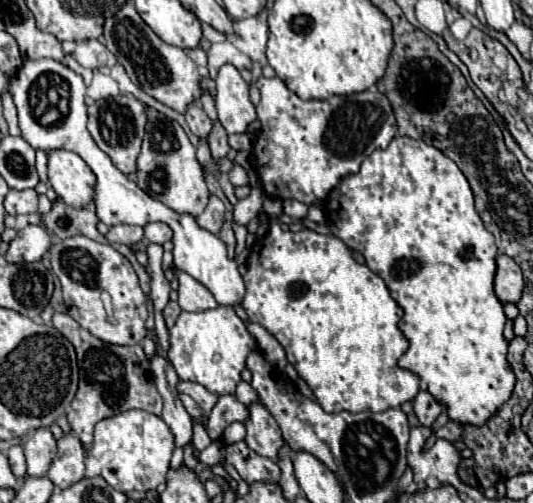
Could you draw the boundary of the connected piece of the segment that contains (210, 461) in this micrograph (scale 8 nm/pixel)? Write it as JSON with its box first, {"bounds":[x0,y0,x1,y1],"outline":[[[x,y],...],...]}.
{"bounds":[199,442,225,465],"outline":[[[212,442],[207,448],[201,451],[199,460],[206,465],[220,465],[225,460],[224,449],[219,443]]]}

